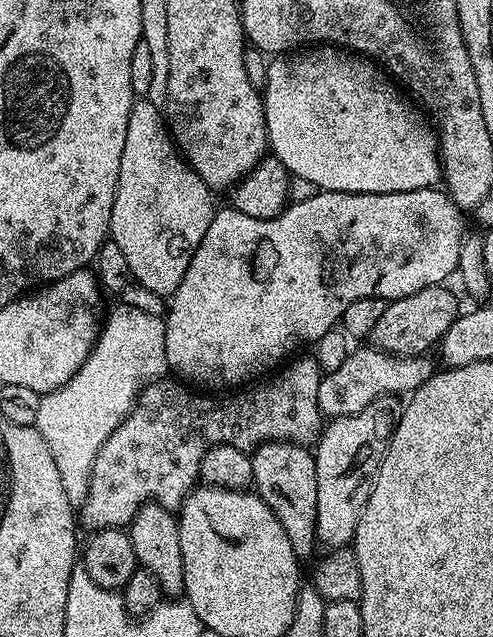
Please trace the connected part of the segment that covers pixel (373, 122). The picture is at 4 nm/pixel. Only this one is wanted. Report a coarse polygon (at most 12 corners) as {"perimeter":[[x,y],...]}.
{"perimeter":[[280,54],[271,155],[326,192],[439,185],[437,133],[373,61]]}

